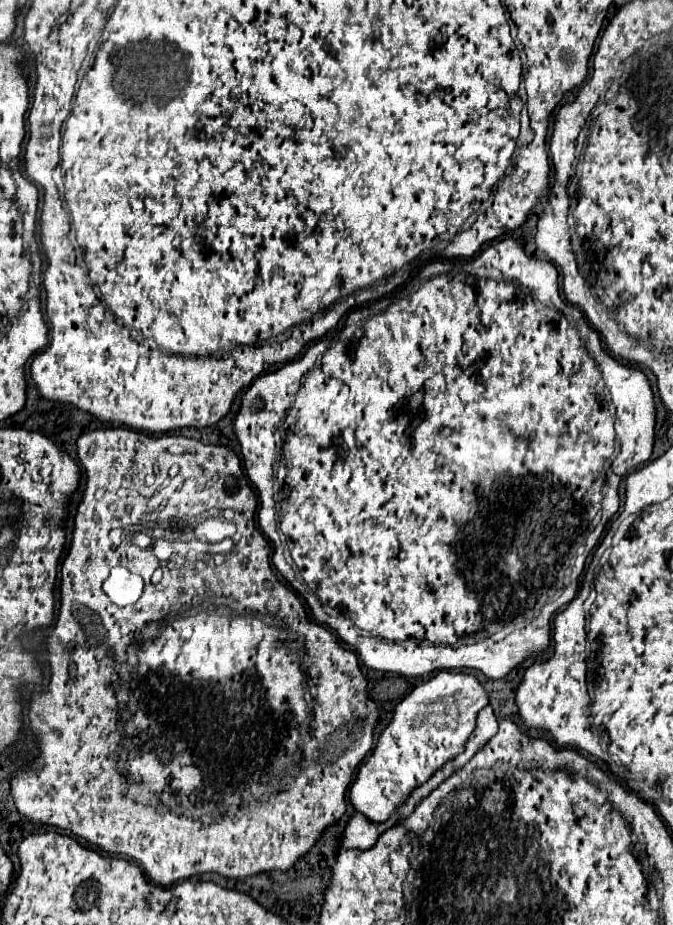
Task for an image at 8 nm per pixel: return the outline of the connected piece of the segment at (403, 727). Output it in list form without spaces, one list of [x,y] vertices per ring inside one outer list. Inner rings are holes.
[[[438,672],[416,686],[394,708],[392,720],[380,732],[374,754],[360,766],[348,792],[354,810],[370,822],[384,822],[412,788],[424,784],[436,768],[464,750],[464,742],[484,706],[488,706],[486,690],[474,676],[464,672]]]

